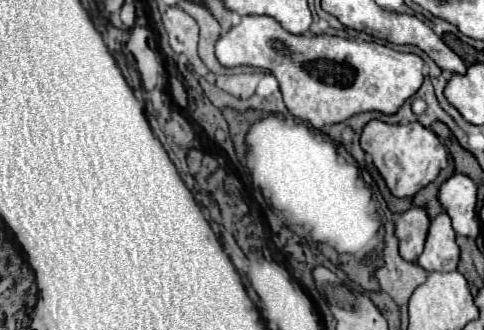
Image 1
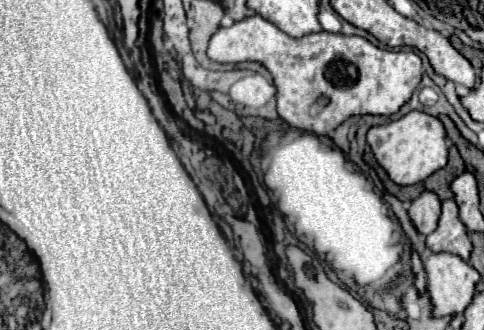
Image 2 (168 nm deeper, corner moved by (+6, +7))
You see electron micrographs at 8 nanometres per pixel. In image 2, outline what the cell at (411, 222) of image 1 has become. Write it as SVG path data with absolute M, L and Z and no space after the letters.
M422 192L408 208L408 214L422 236L436 230L442 212L442 200L434 192Z

